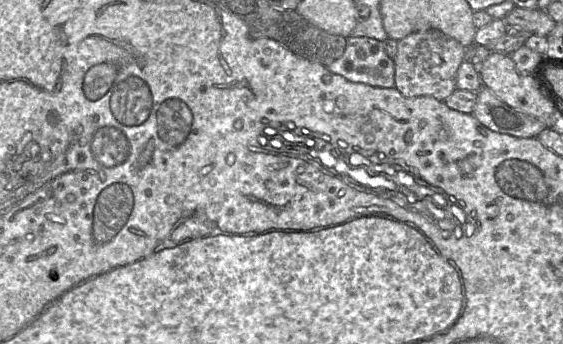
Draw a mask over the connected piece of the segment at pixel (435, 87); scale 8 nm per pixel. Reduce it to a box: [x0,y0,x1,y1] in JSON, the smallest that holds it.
[393,29,466,101]

